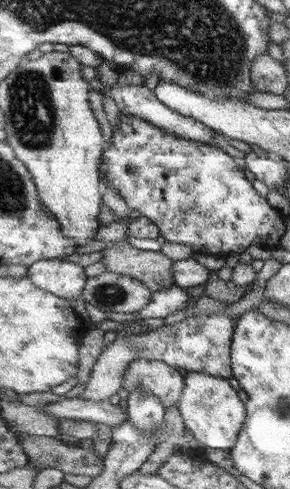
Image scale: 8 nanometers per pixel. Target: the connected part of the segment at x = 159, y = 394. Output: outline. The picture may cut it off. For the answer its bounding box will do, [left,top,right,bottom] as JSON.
[122,359,186,409]

